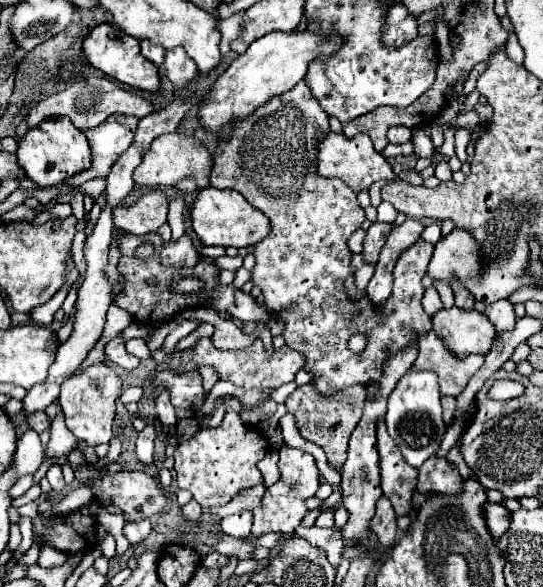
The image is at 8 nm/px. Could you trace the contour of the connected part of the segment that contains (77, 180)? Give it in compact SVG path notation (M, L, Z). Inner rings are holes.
M113 115L107 117L99 127L95 129L85 129L85 137L89 139L93 159L91 167L83 173L77 173L69 177L69 185L81 185L85 181L97 179L97 177L107 177L109 169L117 161L117 157L133 143L133 133L137 129L139 119L129 117L129 115Z

